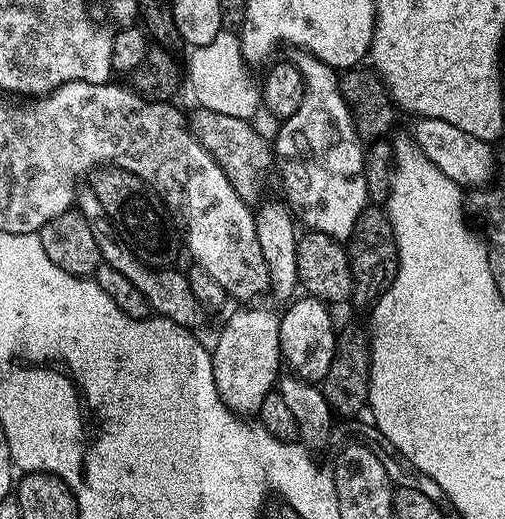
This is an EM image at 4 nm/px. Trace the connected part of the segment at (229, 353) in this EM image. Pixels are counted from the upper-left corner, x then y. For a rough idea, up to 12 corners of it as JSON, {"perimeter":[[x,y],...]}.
{"perimeter":[[237,310],[211,345],[225,406],[260,414],[283,369],[280,316]]}

